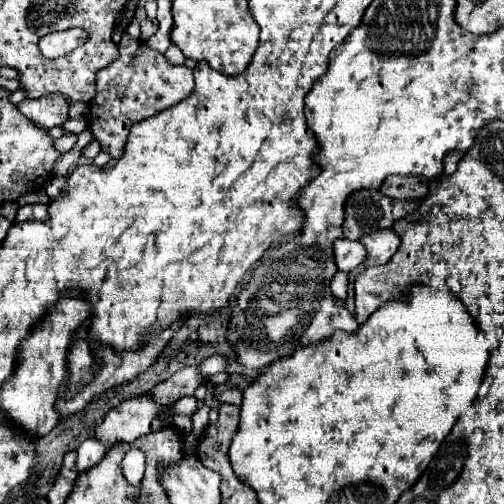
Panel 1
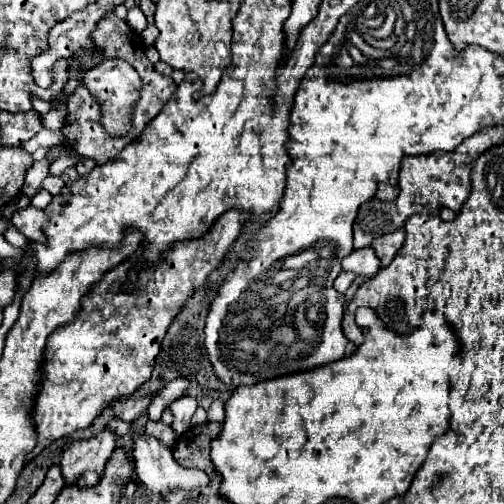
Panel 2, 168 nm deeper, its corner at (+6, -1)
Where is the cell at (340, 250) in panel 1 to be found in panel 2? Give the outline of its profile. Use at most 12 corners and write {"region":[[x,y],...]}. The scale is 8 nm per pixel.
{"region":[[372,248],[352,250],[342,262],[364,278],[380,268]]}

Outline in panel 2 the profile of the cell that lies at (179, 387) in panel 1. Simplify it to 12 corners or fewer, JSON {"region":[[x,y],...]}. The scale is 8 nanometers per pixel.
{"region":[[158,392],[130,396],[114,404],[120,420],[136,420]]}

